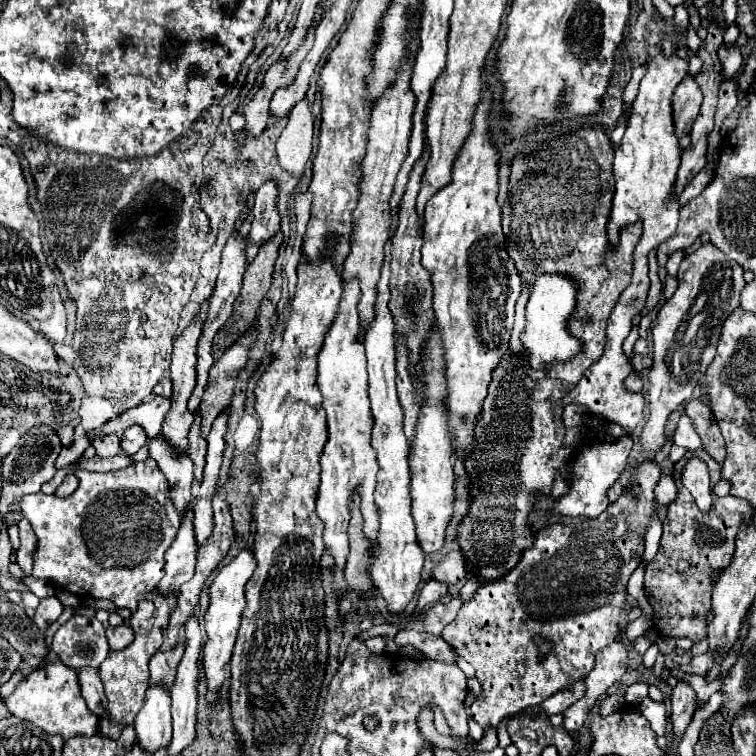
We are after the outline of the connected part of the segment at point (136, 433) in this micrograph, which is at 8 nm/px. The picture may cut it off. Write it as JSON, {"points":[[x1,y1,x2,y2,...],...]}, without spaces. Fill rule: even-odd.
{"points":[[131,425,131,427,123,433,123,437,121,437,121,447,123,447,123,451,127,451,129,455,133,455,133,453,137,453,141,447,145,447,147,441,149,441,149,437,145,435,143,427]]}

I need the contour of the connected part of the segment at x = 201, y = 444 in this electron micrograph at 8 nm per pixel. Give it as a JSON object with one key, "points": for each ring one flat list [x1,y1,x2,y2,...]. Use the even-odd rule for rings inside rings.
{"points":[[195,411,195,421,189,431,189,457,195,463,195,479,201,481,203,467,205,467,205,453,207,453,207,441,201,437,201,413]]}

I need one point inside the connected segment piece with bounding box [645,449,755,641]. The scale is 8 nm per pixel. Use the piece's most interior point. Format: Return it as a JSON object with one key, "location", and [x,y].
{"location":[678,581]}

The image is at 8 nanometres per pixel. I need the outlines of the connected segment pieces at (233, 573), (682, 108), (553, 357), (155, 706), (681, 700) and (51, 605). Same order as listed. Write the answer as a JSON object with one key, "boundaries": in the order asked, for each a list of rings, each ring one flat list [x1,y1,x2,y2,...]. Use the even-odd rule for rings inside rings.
{"boundaries":[[[245,547,237,553,237,557,221,567,221,571,217,573,217,577,213,579,211,587,209,587,209,599,211,605,205,613,205,627,207,627,207,643,203,647,203,673,207,677,207,701,209,707,215,705,217,701,217,693,221,689,221,685,225,683,225,665,231,659,231,651,237,639,237,629,241,625,241,615,247,607,247,599,245,599,245,585,251,579,253,571,257,567,255,555,251,547]],[[687,75,675,89,673,95,673,123,675,123,675,135,679,139,681,149,689,147,689,131,691,125,699,113,703,95,699,85,695,83,695,79,691,75]],[[541,273,537,275,529,301,527,301,527,323,521,333,523,347,527,349,531,367,553,367,553,363,567,363,577,353,583,351,583,341,569,335,567,321,571,319,577,305,579,287,573,279,559,273]],[[157,683,147,689,145,703,135,717,135,729,141,747,157,751,171,743,171,711,169,711,169,689,165,683]],[[677,681,677,685,673,687,673,695,671,695,671,723,673,723,673,739,679,743,687,725,691,723,693,711,697,707,697,695,693,691,693,687,689,687,689,683,685,681]],[[47,597,47,599,41,599,39,607,37,607,37,613,33,617,33,623,45,631,49,623,53,623,55,619,59,619,59,615,63,613,63,605,57,597]]]}

